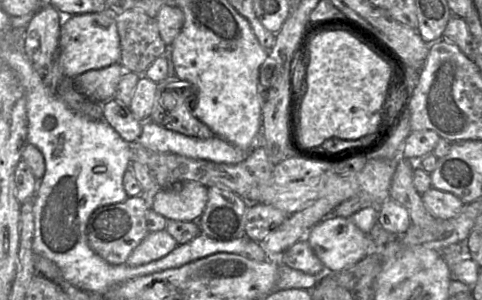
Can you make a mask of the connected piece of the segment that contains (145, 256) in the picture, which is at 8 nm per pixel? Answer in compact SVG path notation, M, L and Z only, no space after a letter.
M165 230L148 233L128 257L126 264L136 267L156 261L168 255L177 246L177 242Z

